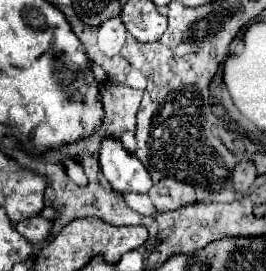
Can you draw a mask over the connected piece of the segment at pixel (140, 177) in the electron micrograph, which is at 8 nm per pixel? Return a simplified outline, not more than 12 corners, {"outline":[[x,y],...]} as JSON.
{"outline":[[101,140],[111,188],[149,192],[151,176],[121,140]]}

